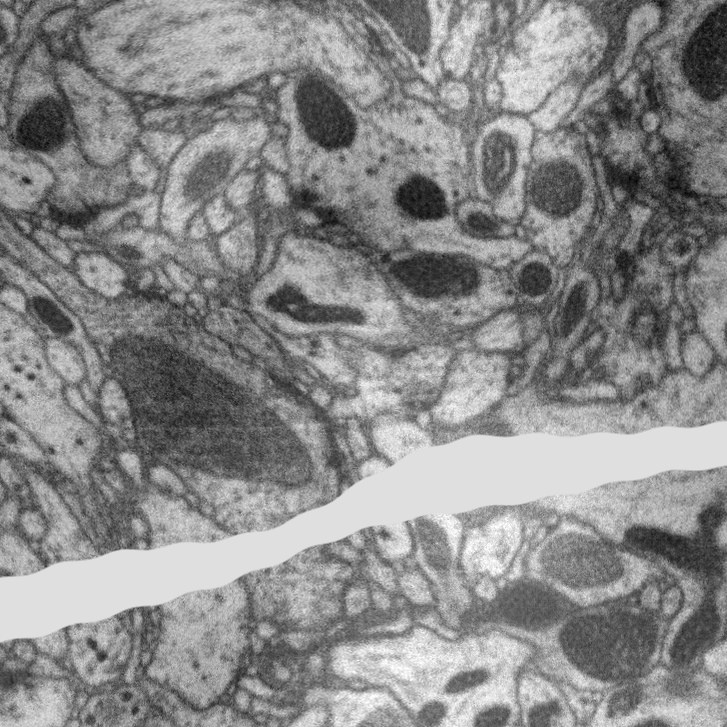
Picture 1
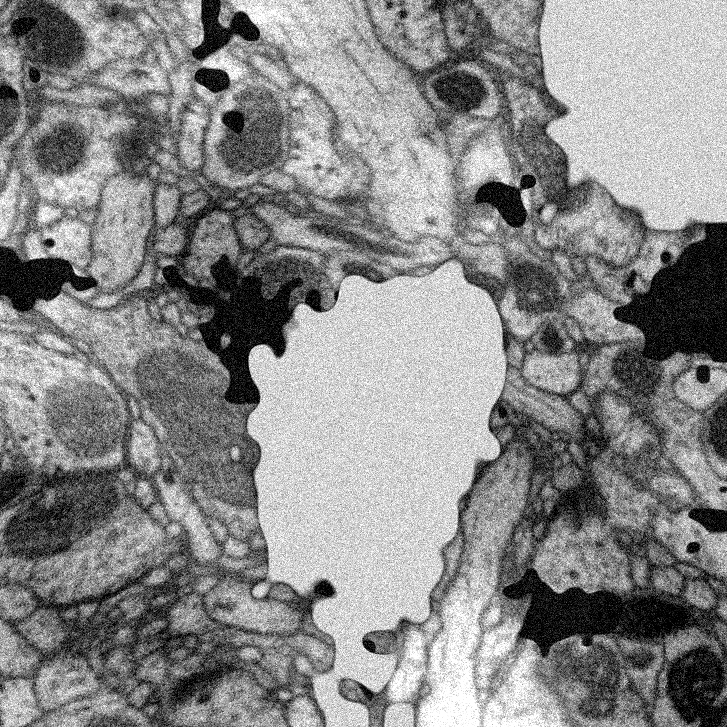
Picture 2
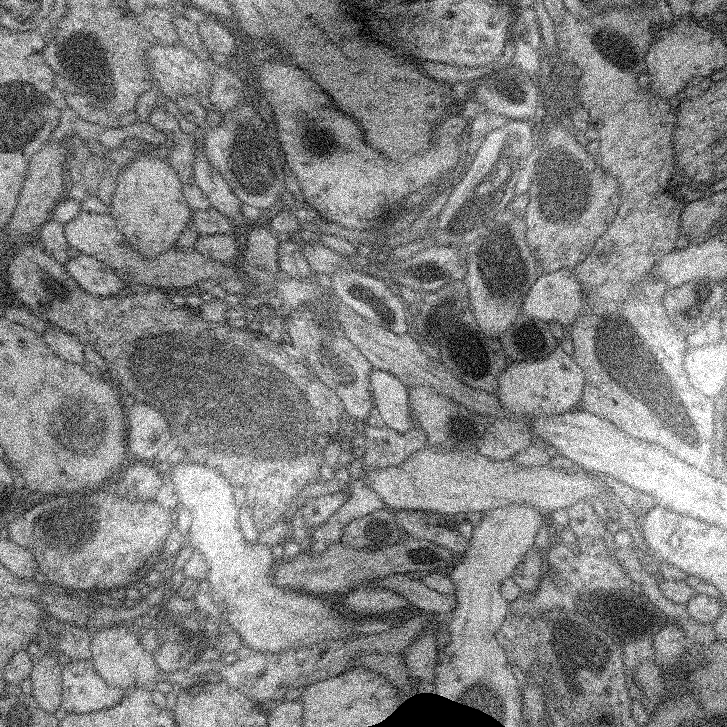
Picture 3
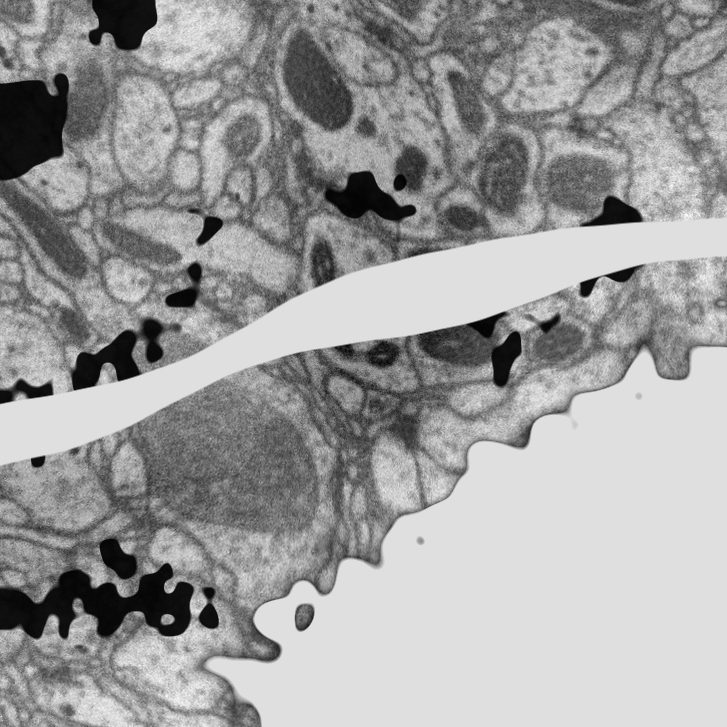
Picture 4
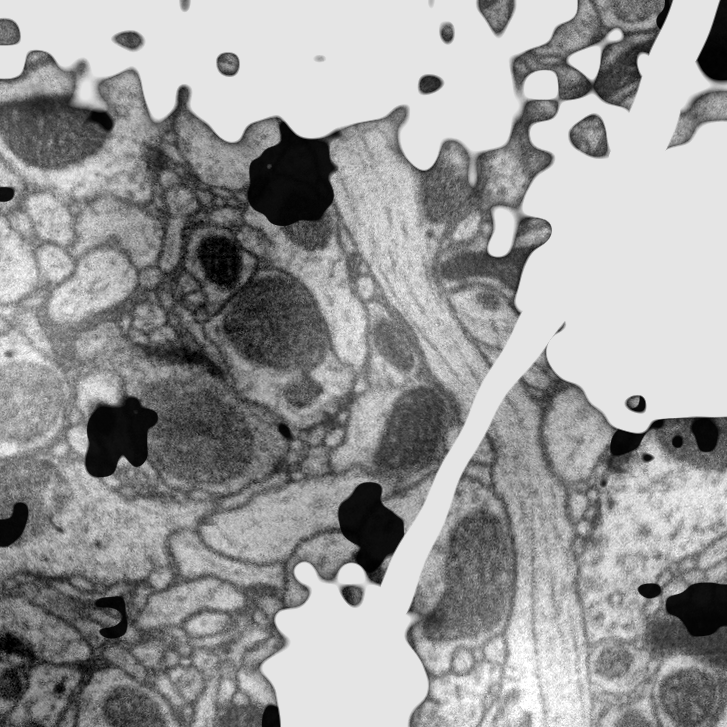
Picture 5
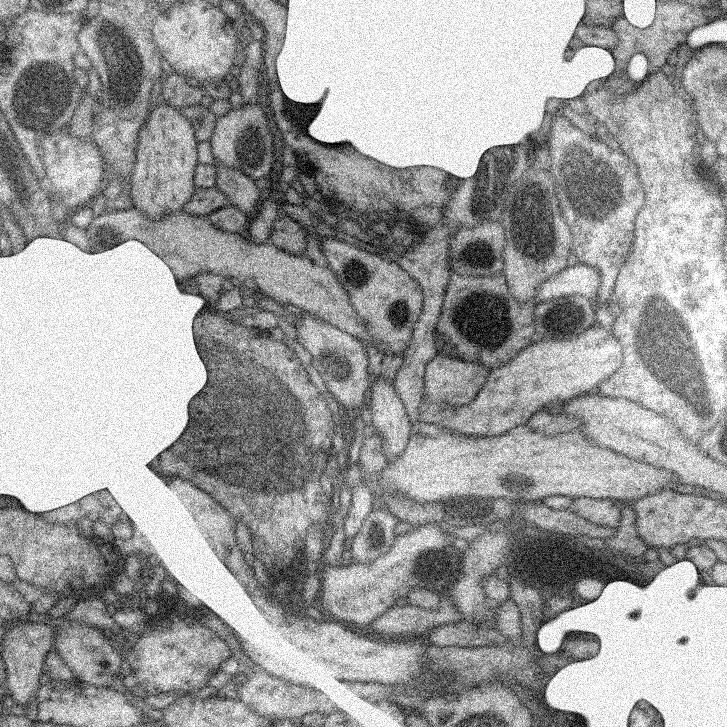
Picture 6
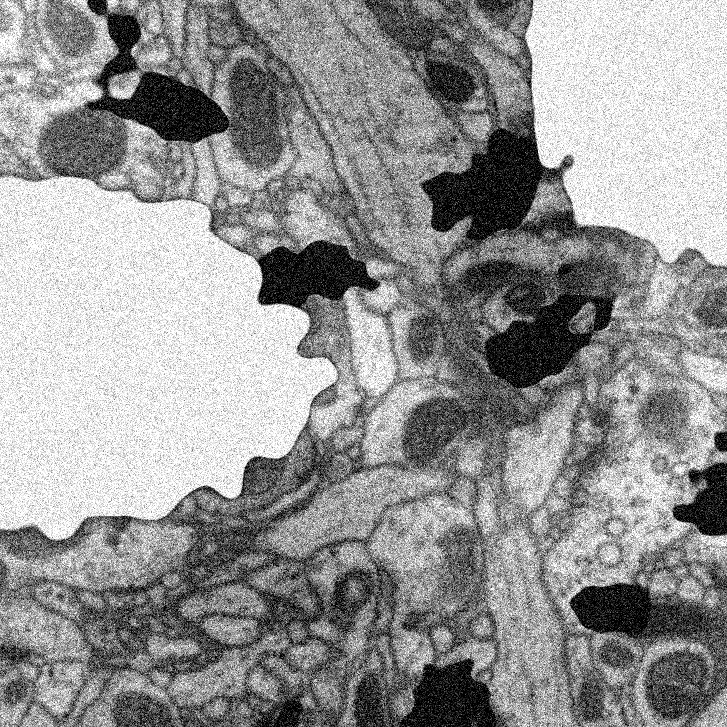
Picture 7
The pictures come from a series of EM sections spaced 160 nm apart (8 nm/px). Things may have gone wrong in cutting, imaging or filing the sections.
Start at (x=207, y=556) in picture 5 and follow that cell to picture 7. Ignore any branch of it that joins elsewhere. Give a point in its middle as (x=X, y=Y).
(x=287, y=580)

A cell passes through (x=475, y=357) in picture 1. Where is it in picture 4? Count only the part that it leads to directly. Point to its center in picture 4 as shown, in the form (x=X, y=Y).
(x=542, y=399)

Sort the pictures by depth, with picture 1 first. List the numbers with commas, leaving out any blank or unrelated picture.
1, 4, 6, 3, 2, 7, 5

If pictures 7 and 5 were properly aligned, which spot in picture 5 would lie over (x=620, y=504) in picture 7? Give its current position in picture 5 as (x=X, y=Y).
(x=650, y=505)

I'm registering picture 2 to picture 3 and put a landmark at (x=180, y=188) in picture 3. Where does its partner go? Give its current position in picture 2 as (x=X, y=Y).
(x=160, y=181)

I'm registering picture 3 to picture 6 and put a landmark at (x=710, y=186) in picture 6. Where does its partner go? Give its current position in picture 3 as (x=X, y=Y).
(x=675, y=203)

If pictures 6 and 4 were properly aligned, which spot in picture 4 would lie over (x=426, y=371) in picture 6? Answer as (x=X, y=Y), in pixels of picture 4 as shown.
(x=422, y=399)

